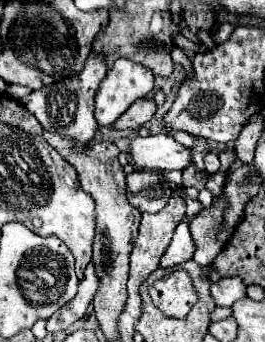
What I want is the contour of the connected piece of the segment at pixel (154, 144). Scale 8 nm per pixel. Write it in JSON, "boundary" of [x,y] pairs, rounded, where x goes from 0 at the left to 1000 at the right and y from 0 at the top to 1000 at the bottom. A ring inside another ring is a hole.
{"boundary":[[[623,389],[532,401],[517,395],[487,418],[487,459],[494,477],[532,494],[577,500],[645,500],[645,494],[698,494],[721,471],[721,436],[683,430]]]}

